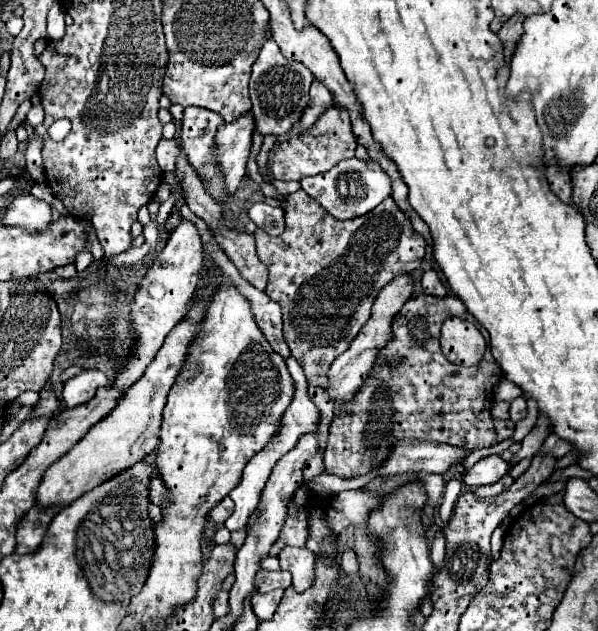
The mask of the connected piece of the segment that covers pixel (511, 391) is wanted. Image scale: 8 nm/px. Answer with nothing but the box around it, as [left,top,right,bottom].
[495,379,523,403]

